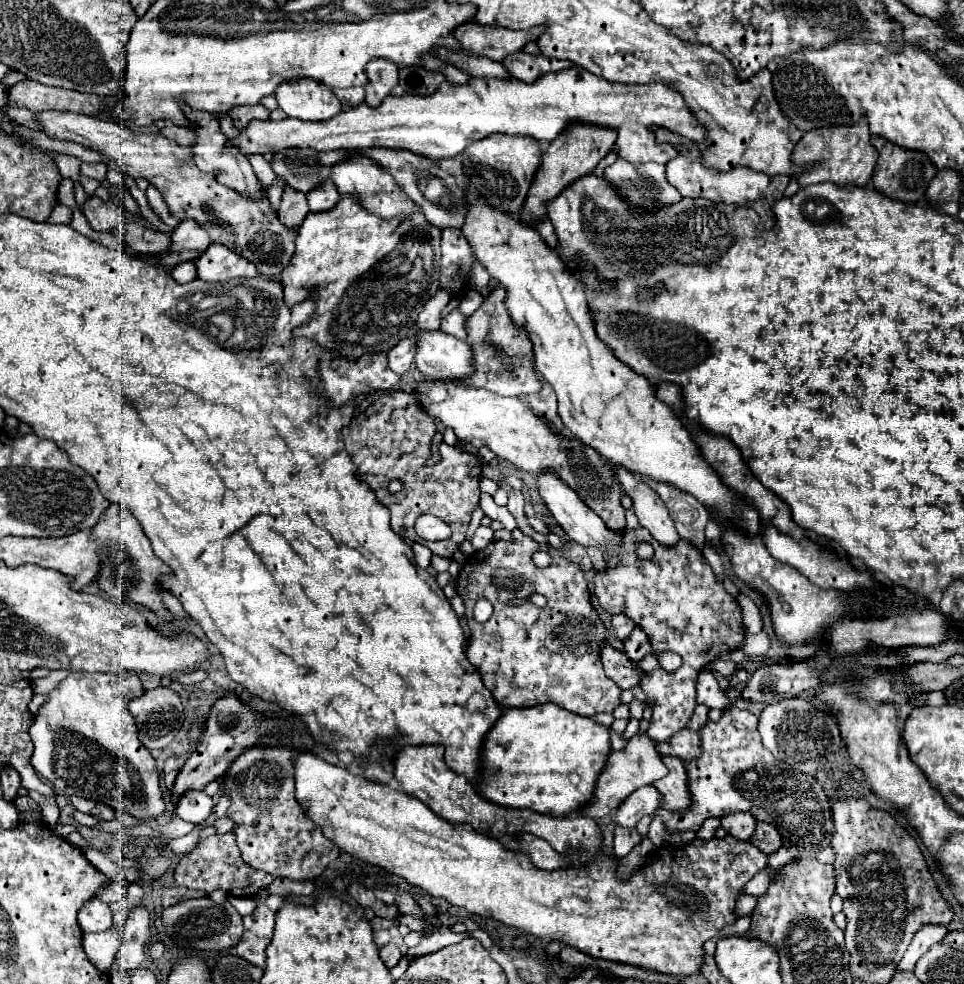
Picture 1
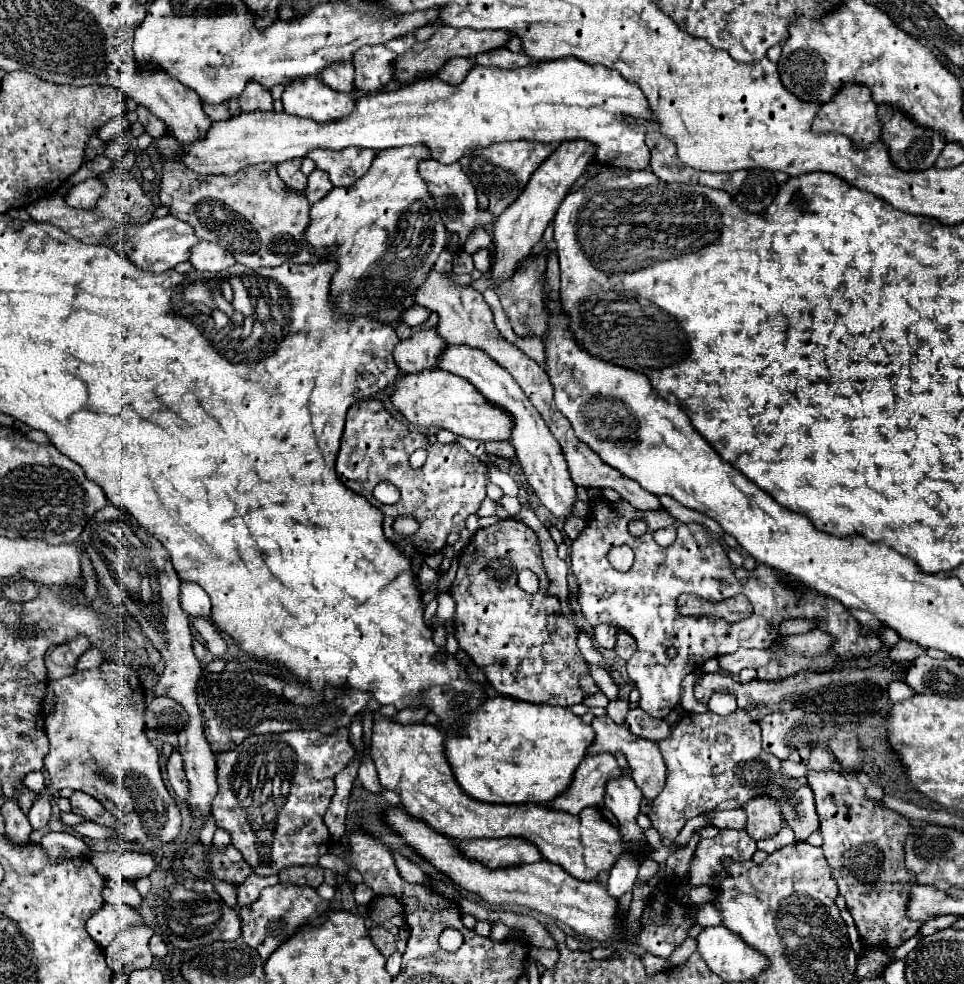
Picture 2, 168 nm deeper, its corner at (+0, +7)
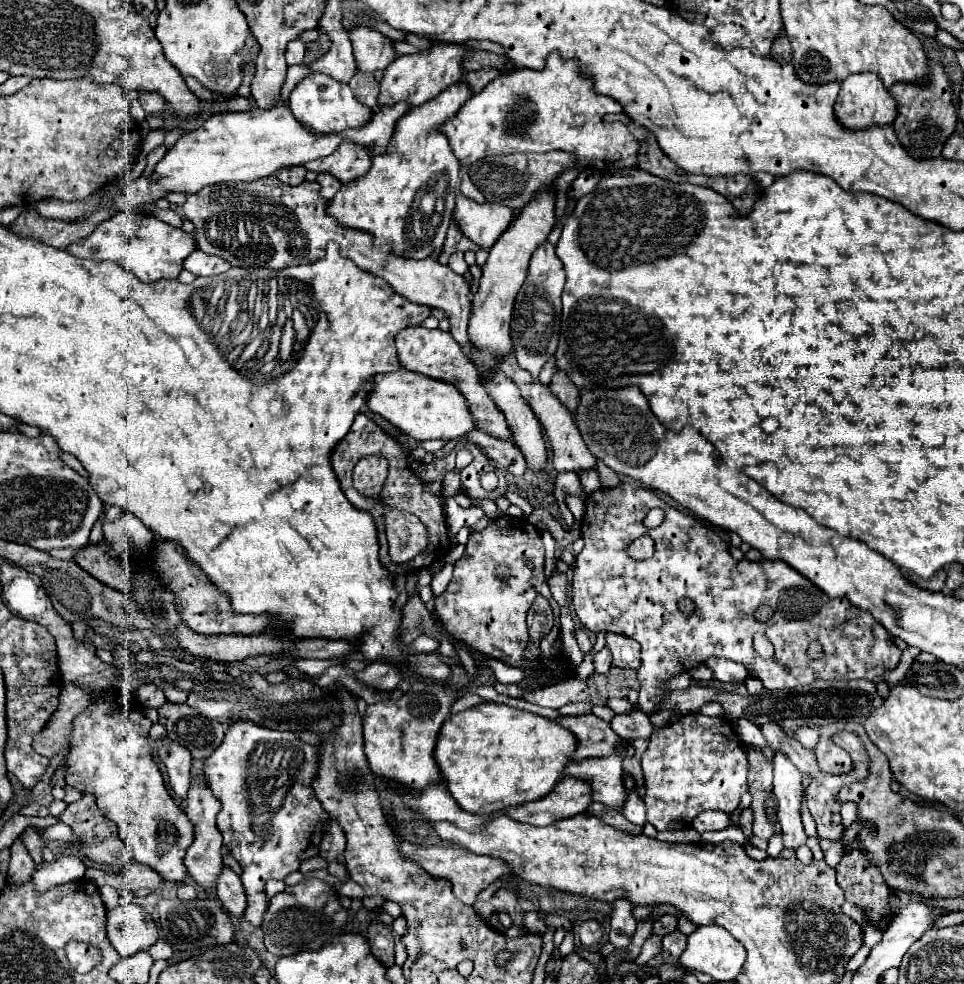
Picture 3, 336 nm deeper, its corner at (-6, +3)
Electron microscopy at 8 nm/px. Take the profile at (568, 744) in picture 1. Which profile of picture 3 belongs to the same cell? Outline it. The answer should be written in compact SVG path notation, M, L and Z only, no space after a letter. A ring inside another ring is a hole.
M482 702L450 716L444 722L444 728L438 734L436 762L442 770L450 794L456 798L462 810L468 810L472 814L496 814L504 812L510 806L536 802L548 796L548 792L552 792L552 788L556 788L556 784L562 780L566 764L572 762L574 750L576 736L572 736L572 732L568 732L556 720L506 704Z

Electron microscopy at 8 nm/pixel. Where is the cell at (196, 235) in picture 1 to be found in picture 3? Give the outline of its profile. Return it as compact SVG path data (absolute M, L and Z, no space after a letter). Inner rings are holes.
M120 212L108 222L102 222L100 228L96 228L94 234L90 234L88 238L68 246L68 252L78 258L116 260L142 282L176 280L182 270L182 262L194 250L196 238L192 234L184 232L182 228L172 228L170 224L160 222L156 216L138 212Z

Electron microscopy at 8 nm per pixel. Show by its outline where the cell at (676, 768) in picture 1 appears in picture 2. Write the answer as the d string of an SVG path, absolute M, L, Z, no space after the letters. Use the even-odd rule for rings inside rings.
M608 716L594 718L590 726L596 736L588 748L588 754L604 754L604 752L618 754L618 752L622 752L628 760L630 770L632 770L632 780L642 790L642 794L652 800L654 796L658 796L658 792L662 792L662 786L666 780L666 764L662 760L662 754L658 752L658 746L652 740L642 740L642 738L634 736L632 732L626 732L626 728L622 728L620 724L614 724Z

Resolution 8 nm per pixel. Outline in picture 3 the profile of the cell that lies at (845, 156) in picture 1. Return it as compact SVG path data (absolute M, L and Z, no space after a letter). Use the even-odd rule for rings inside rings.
M864 72L864 74L852 74L840 84L840 94L834 104L836 120L846 130L868 130L872 126L888 126L896 118L896 102L884 88L884 84L878 80L876 74Z

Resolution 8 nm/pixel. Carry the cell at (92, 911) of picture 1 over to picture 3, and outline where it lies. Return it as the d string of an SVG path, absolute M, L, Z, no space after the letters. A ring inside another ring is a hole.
M138 904L118 906L106 916L108 940L120 956L148 950L158 940L158 930L152 916Z

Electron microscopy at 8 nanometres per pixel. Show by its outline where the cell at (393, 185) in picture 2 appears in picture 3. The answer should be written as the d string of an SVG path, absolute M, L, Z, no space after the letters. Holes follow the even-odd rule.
M458 82L440 92L440 96L428 100L428 104L412 108L398 120L388 152L372 154L370 172L344 184L328 202L326 214L346 228L372 234L378 244L390 244L394 256L422 260L440 250L452 222L454 198L460 192L460 164L446 136L438 132L438 126L456 116L468 98L470 92L466 84Z

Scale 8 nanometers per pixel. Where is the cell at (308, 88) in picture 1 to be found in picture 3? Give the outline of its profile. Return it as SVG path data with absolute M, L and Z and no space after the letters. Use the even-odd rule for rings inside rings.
M310 74L300 84L296 84L296 88L290 94L290 110L300 124L306 124L312 130L324 132L324 134L342 132L348 128L360 128L372 116L372 108L360 104L354 98L348 84L340 84L324 74Z

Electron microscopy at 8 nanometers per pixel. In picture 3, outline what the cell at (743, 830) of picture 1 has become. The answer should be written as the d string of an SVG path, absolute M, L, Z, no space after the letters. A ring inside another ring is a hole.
M702 812L694 822L692 828L696 828L700 834L706 830L724 830L732 826L732 814L726 812Z

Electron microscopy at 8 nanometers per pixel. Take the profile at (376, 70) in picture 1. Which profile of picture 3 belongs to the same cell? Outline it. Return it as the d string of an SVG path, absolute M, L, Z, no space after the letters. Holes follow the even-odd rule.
M368 26L352 28L350 40L360 72L374 74L376 70L384 70L392 60L396 60L394 42Z

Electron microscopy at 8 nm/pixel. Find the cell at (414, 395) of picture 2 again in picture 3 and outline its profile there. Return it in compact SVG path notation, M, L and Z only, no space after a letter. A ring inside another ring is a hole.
M400 368L398 372L376 376L376 388L368 396L368 406L372 412L384 416L396 428L400 428L404 434L418 442L430 438L454 440L476 430L476 422L468 412L468 404L464 404L464 396L460 396L460 392L452 388L452 384L432 380L424 374L404 368Z

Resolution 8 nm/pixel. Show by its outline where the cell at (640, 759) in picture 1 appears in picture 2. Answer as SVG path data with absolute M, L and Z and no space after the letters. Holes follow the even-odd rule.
M586 754L574 772L570 788L566 788L560 796L556 796L546 806L560 812L578 814L586 806L598 806L604 796L604 786L610 776L620 776L620 768L616 758L606 756L590 756Z

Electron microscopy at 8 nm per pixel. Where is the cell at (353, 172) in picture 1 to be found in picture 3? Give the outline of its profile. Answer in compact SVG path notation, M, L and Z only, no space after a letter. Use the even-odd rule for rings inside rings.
M344 142L344 144L340 144L340 148L334 154L330 154L322 160L312 160L312 162L304 164L304 168L314 170L318 174L328 172L328 174L336 176L338 180L342 180L342 184L350 184L360 174L368 174L370 156L364 148Z

